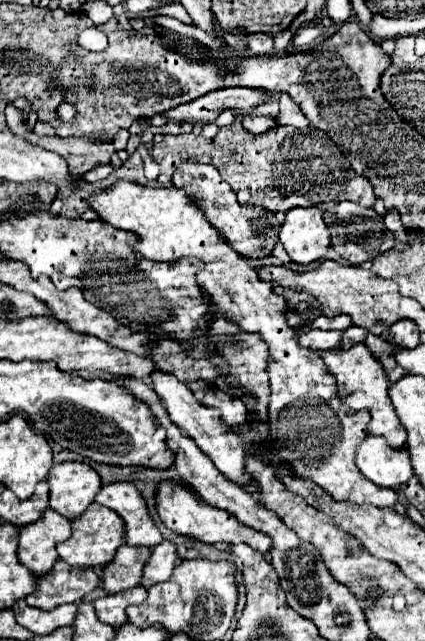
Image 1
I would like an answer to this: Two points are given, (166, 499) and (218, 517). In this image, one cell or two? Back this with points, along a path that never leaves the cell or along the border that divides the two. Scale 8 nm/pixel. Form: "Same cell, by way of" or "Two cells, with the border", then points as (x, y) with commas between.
Same cell, by way of (168, 502), (211, 513)

